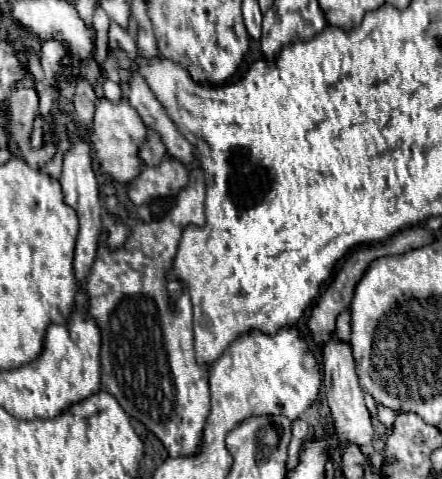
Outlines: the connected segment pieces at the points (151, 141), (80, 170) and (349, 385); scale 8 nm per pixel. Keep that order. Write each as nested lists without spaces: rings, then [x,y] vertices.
[[[148,130],[148,140],[146,140],[144,148],[140,150],[140,158],[144,160],[144,164],[156,166],[164,154],[166,154],[166,148],[160,142],[160,136],[156,136],[156,132]]]
[[[78,138],[72,142],[72,146],[68,148],[68,152],[64,154],[64,170],[60,176],[60,184],[64,190],[64,200],[68,206],[76,208],[78,212],[78,220],[80,220],[80,232],[78,232],[78,240],[76,240],[76,256],[74,256],[74,270],[76,270],[76,278],[78,280],[86,280],[90,266],[96,258],[96,250],[98,250],[98,238],[102,232],[102,206],[100,206],[100,198],[98,198],[98,180],[92,168],[92,152],[90,152],[90,142],[86,138]]]
[[[332,338],[326,346],[324,346],[324,394],[330,406],[330,416],[336,428],[336,434],[340,438],[342,444],[356,444],[360,446],[362,454],[374,454],[374,446],[372,446],[372,422],[370,422],[370,414],[364,406],[364,394],[358,386],[356,380],[356,370],[354,370],[354,360],[352,360],[352,348],[344,342],[338,342],[336,338]]]

